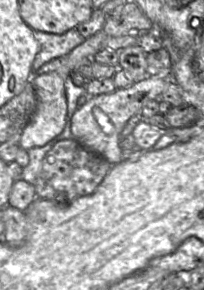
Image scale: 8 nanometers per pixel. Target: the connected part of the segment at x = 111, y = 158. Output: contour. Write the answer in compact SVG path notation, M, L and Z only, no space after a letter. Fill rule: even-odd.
M172 71L169 75L146 76L125 89L115 89L114 92L100 94L78 107L71 119L72 139L86 149L106 159L111 165L122 161L120 134L127 121L137 113L141 113L143 106L155 100L160 103L160 97L165 87L175 82Z

